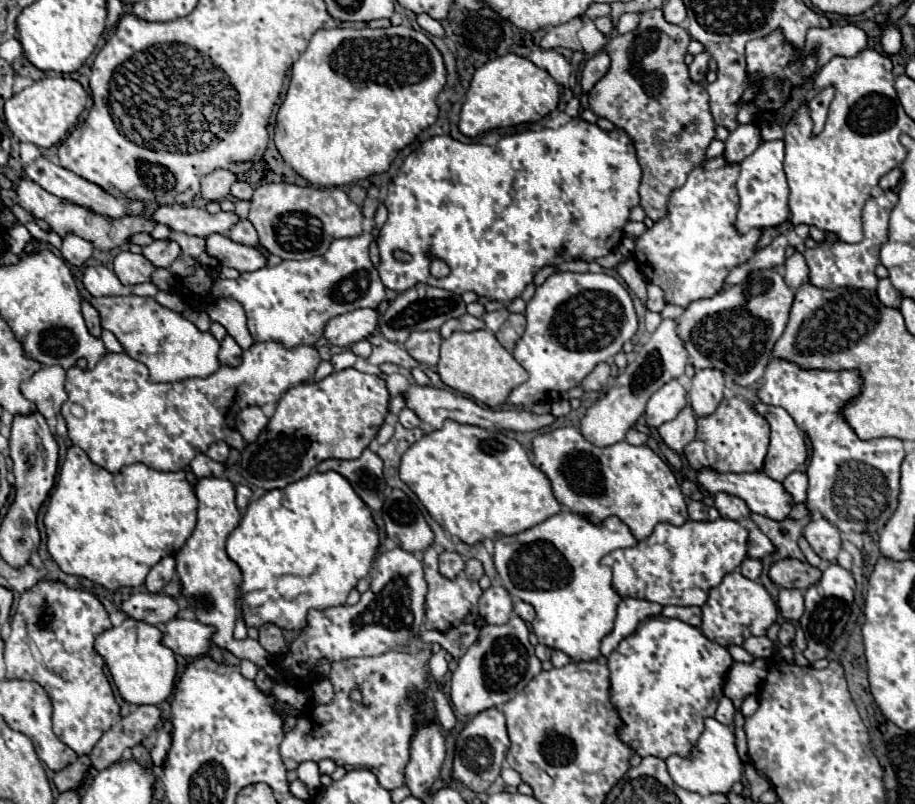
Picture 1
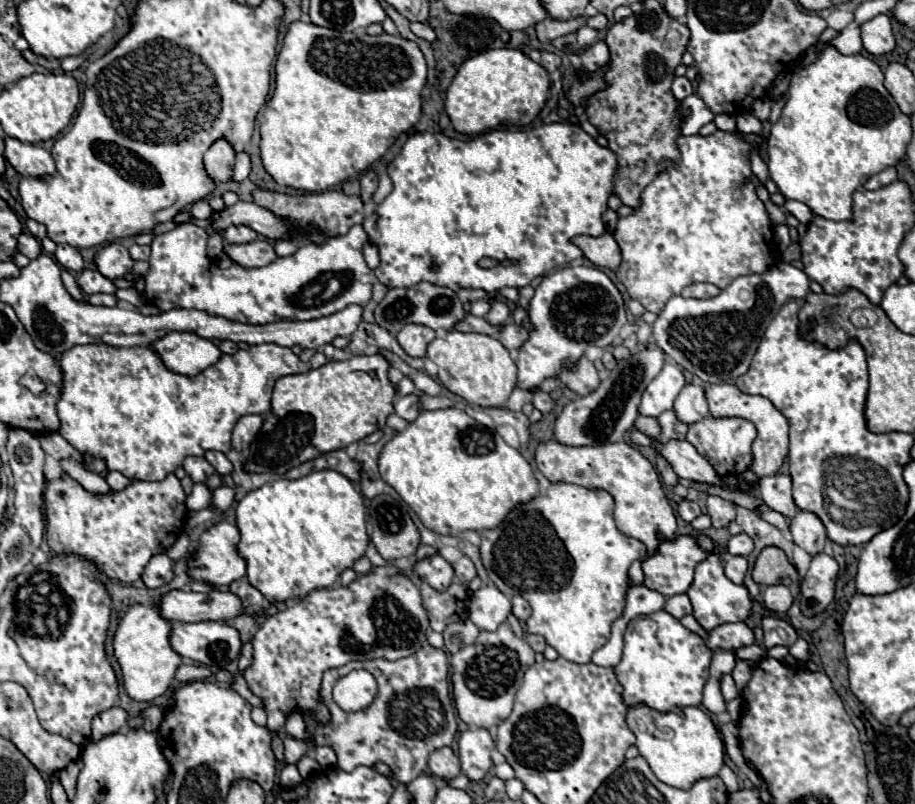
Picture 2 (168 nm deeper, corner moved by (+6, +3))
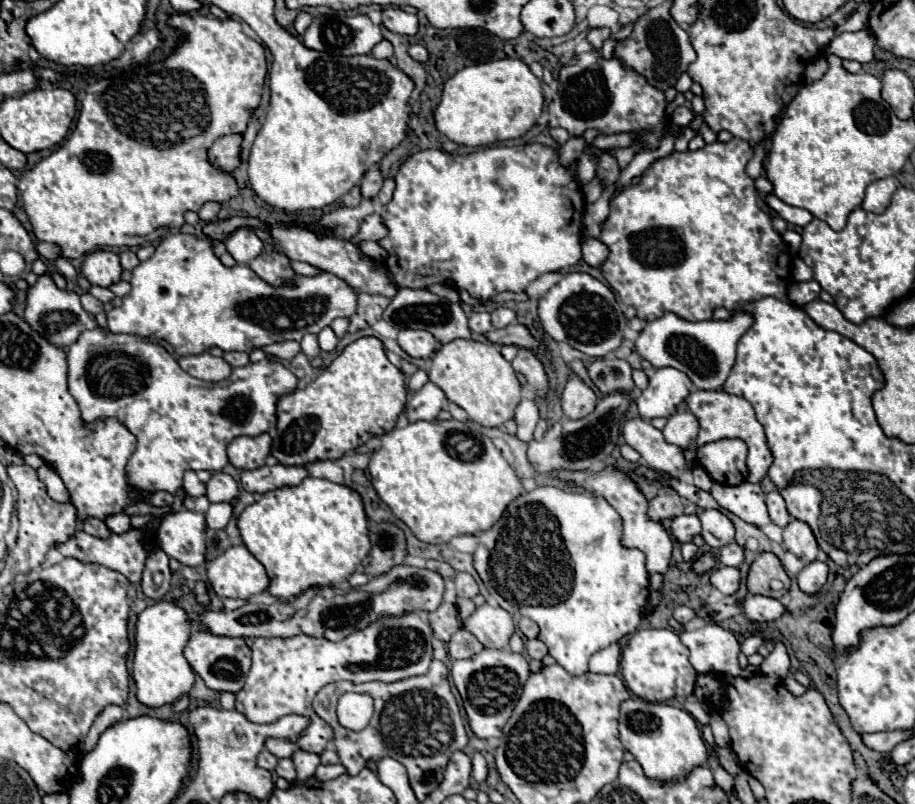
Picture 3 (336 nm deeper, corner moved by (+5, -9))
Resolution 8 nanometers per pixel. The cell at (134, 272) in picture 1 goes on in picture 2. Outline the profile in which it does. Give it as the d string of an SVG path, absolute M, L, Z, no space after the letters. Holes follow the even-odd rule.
M111 243L95 255L95 265L107 279L119 279L129 275L133 271L133 263L135 261L131 259L129 251L121 247L121 243Z

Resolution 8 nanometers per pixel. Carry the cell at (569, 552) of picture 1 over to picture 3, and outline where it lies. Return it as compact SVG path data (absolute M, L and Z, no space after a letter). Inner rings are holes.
M538 487L516 497L500 521L480 533L478 539L480 545L474 553L474 565L490 595L508 613L530 617L540 627L540 641L546 643L548 653L570 675L584 675L588 671L588 659L596 651L634 633L644 619L650 593L644 553L620 543L622 519L604 497Z

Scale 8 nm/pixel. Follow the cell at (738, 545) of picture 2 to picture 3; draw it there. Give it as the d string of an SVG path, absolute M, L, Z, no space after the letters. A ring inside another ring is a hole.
M728 543L720 551L720 565L730 565L730 567L740 567L744 561L744 551L736 543Z

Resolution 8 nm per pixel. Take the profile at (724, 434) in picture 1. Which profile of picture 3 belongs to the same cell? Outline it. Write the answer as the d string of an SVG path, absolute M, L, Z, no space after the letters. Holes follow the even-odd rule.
M720 439L698 449L696 463L722 485L740 485L748 479L746 443L740 439Z

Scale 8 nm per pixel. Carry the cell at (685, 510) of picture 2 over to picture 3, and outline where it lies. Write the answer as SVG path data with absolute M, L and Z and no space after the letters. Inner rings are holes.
M680 515L672 519L670 533L678 543L688 543L700 533L700 519L696 515Z

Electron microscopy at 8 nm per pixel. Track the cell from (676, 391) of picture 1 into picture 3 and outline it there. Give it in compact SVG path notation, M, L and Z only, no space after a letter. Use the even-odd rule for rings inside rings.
M672 367L656 369L648 387L636 399L640 417L654 419L674 415L676 405L680 405L690 393L688 385L692 385L692 381L686 373Z

